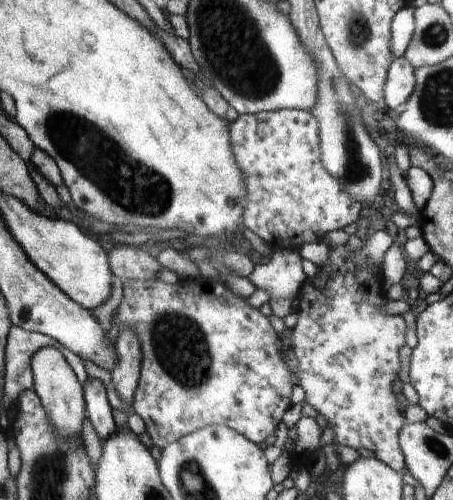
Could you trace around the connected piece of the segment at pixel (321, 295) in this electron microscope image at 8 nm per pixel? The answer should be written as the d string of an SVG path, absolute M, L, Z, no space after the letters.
M374 230L362 240L363 246L355 251L349 251L347 246L340 245L330 250L330 260L326 266L318 266L318 274L306 278L298 292L295 301L295 311L298 319L294 327L288 330L288 351L294 354L294 367L298 372L298 386L305 391L305 400L319 415L323 426L333 430L334 445L350 446L354 450L370 450L378 460L390 465L394 472L402 474L405 471L404 450L398 446L398 432L404 424L402 414L398 412L396 398L392 394L392 384L396 374L402 380L408 380L408 358L410 348L406 345L406 324L402 315L384 314L384 292L382 280L374 274L382 268L382 258L390 246L392 238L386 231Z

